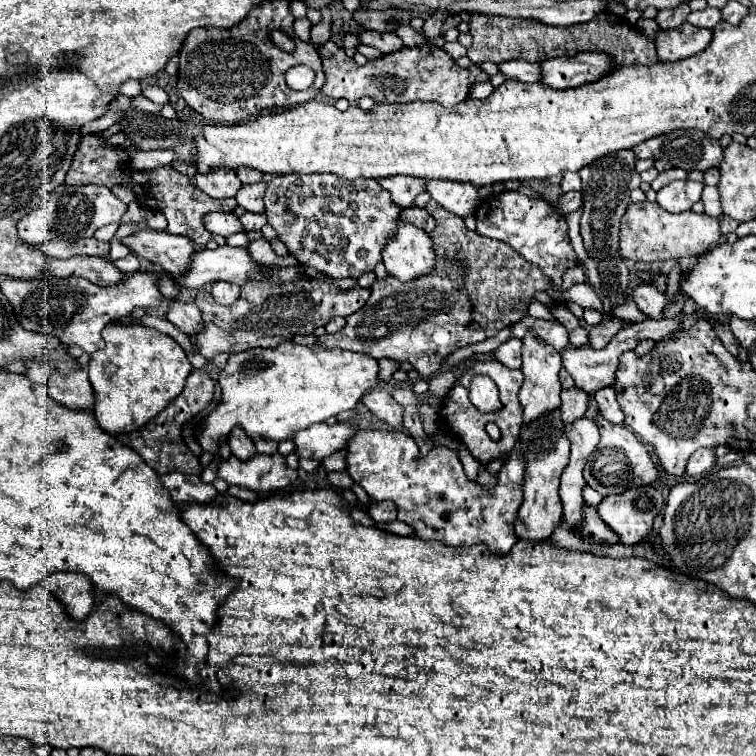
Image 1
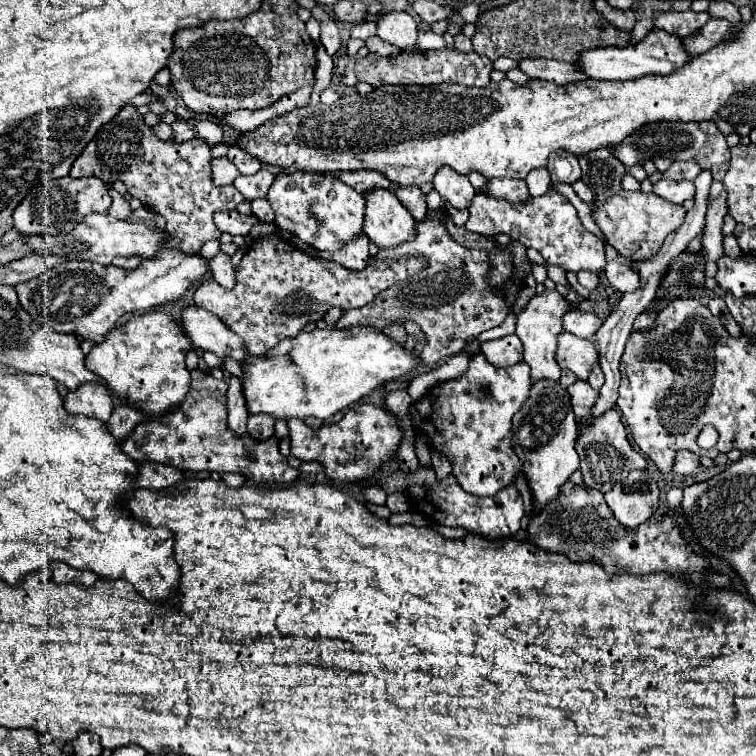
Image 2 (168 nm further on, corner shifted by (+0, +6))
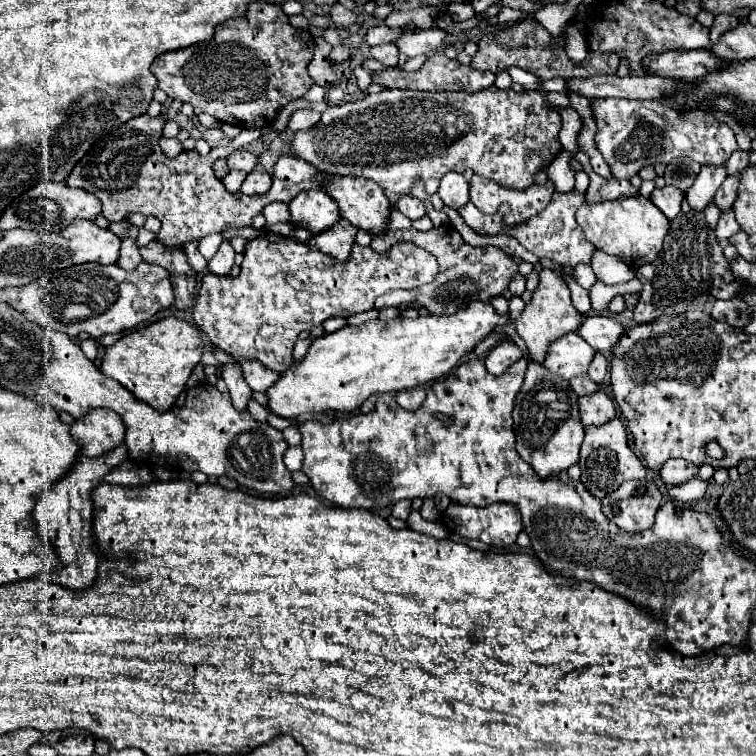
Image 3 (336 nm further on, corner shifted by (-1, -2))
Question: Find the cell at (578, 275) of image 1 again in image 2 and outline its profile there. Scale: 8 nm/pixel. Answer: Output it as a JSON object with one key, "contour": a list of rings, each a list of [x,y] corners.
{"contour":[[[579,271],[579,273],[577,273],[577,279],[579,279],[579,283],[581,283],[585,289],[589,289],[589,291],[597,289],[599,283],[601,283],[599,275],[593,273],[593,271]]]}

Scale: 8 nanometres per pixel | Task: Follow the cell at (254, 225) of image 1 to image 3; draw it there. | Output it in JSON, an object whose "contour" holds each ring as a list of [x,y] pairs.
{"contour":[[[270,203],[264,207],[262,215],[266,217],[266,227],[272,227],[276,223],[286,223],[290,217],[286,203]]]}

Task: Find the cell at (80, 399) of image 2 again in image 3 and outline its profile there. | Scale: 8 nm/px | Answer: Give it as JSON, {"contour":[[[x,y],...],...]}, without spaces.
{"contour":[[[96,409],[94,413],[86,413],[72,423],[70,433],[82,445],[82,455],[98,457],[118,443],[124,441],[124,425],[118,413],[110,413],[110,409]]]}

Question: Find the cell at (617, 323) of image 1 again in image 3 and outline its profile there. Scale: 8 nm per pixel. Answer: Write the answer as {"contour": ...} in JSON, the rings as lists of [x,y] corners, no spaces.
{"contour":[[[726,177],[726,181],[720,185],[720,189],[716,191],[716,197],[714,197],[714,203],[720,209],[720,213],[726,213],[732,209],[736,191],[738,191],[738,177]]]}

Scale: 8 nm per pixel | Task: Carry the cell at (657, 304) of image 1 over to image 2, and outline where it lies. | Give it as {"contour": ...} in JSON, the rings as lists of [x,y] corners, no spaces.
{"contour":[[[607,261],[603,271],[605,271],[609,285],[621,293],[627,293],[627,291],[639,287],[639,275],[631,267],[627,267],[619,261]]]}

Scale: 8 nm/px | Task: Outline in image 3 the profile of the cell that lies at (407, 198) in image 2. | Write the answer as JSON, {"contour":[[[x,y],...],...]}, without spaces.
{"contour":[[[404,195],[404,197],[400,197],[400,199],[396,201],[396,209],[398,209],[400,213],[404,213],[406,217],[410,217],[410,219],[420,219],[420,217],[426,215],[424,203],[422,203],[420,199],[412,197],[412,195]]]}

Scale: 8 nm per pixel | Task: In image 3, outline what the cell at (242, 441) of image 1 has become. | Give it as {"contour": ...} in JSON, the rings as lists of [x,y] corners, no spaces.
{"contour":[[[222,365],[222,375],[220,377],[228,385],[234,409],[238,409],[238,413],[246,411],[246,405],[248,405],[248,401],[252,397],[252,389],[246,385],[246,381],[244,381],[244,377],[240,373],[240,367],[238,365]]]}

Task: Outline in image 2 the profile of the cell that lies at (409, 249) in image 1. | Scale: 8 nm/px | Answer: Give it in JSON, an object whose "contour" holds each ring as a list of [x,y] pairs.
{"contour":[[[371,189],[365,193],[363,233],[381,249],[401,245],[413,239],[415,219],[403,209],[393,191]]]}

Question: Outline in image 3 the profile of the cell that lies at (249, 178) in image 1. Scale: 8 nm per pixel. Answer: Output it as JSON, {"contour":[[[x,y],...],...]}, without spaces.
{"contour":[[[236,151],[236,153],[232,153],[228,157],[228,167],[244,171],[244,173],[252,173],[256,163],[258,163],[258,157],[252,155],[252,153],[248,153],[248,151]]]}

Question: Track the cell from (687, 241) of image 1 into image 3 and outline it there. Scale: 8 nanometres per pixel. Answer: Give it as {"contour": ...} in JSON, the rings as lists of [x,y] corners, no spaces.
{"contour":[[[640,195],[604,201],[598,205],[584,203],[576,211],[576,221],[592,245],[598,245],[598,249],[602,249],[604,253],[622,259],[634,271],[640,269],[640,265],[646,265],[654,261],[654,257],[658,257],[666,231],[670,231],[670,219],[650,199],[644,199]]]}

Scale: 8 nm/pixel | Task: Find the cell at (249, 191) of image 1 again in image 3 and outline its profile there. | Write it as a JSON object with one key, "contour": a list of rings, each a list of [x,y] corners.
{"contour":[[[256,165],[256,169],[242,183],[240,193],[246,193],[246,195],[262,195],[262,193],[266,193],[270,189],[270,185],[272,185],[270,175],[260,165]]]}

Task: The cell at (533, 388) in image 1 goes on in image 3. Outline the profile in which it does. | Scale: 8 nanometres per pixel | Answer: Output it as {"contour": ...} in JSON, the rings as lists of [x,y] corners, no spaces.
{"contour":[[[542,269],[538,291],[534,291],[532,301],[524,307],[520,319],[516,321],[516,331],[522,337],[522,341],[526,343],[530,359],[540,361],[540,365],[542,365],[548,345],[554,343],[558,337],[576,331],[580,327],[580,323],[582,323],[582,315],[572,305],[570,289],[566,287],[564,279],[558,273],[550,271],[550,269]]]}

